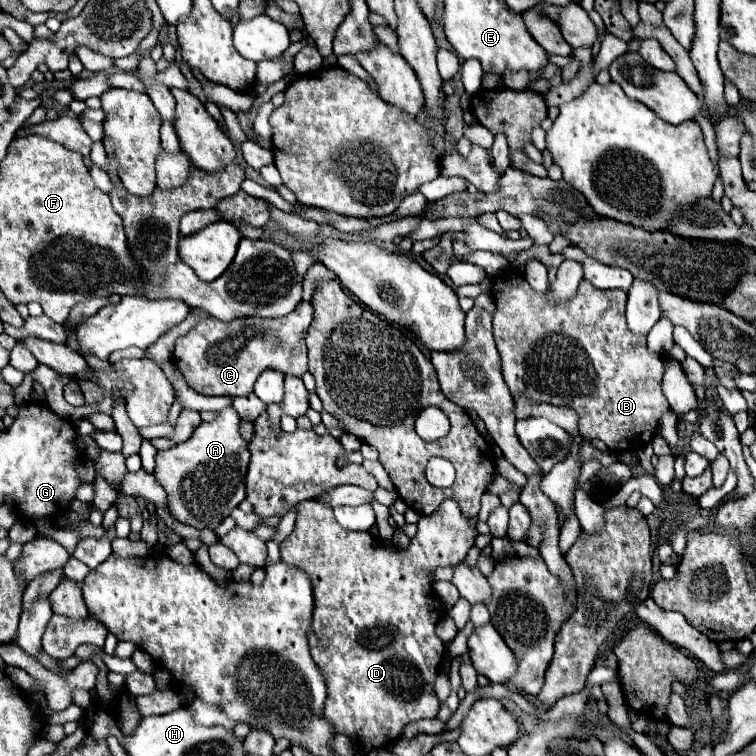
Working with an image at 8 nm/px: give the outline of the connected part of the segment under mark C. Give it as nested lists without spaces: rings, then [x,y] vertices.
[[[300,302],[294,312],[282,318],[240,318],[232,322],[222,322],[218,318],[206,318],[198,322],[188,334],[176,340],[174,348],[174,364],[184,374],[186,384],[196,390],[198,394],[206,396],[248,396],[260,372],[274,368],[282,374],[302,376],[308,370],[308,356],[306,356],[306,330],[312,322],[312,304]]]

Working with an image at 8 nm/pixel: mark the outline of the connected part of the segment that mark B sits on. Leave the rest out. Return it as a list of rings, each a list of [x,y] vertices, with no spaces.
[[[506,272],[494,280],[494,296],[494,340],[502,358],[504,380],[514,396],[522,394],[534,402],[576,410],[580,418],[580,436],[584,440],[600,438],[614,454],[624,450],[638,452],[652,442],[660,416],[670,410],[660,386],[664,362],[658,354],[648,350],[646,336],[638,336],[628,330],[624,316],[624,290],[598,290],[588,280],[582,280],[578,294],[572,300],[566,300],[564,304],[548,304],[548,300],[544,300],[544,292],[530,288],[520,272]]]

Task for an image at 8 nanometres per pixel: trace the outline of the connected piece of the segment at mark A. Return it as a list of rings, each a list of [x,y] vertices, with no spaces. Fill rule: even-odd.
[[[228,406],[218,414],[218,418],[214,422],[202,422],[194,430],[190,440],[156,454],[154,478],[166,490],[168,508],[178,522],[194,526],[198,530],[204,530],[204,528],[214,530],[244,500],[244,496],[246,496],[244,478],[246,478],[246,470],[248,470],[250,452],[248,452],[248,442],[242,440],[240,432],[238,432],[238,426],[240,426],[240,416],[236,414],[236,410],[232,406]]]

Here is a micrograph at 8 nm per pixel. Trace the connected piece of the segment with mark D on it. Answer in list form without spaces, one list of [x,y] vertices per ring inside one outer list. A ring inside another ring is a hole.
[[[318,500],[296,504],[296,526],[280,544],[280,558],[286,564],[304,570],[312,582],[312,632],[316,634],[318,644],[308,646],[328,688],[324,718],[334,726],[336,734],[344,734],[354,742],[368,740],[374,748],[388,748],[402,736],[406,724],[422,718],[436,718],[440,702],[434,694],[434,680],[444,660],[444,644],[436,636],[434,626],[442,618],[444,606],[432,588],[434,570],[460,564],[476,536],[476,528],[470,528],[468,518],[460,516],[460,508],[454,500],[444,500],[434,514],[422,516],[416,536],[404,550],[390,550],[368,532],[340,528],[334,512]]]

